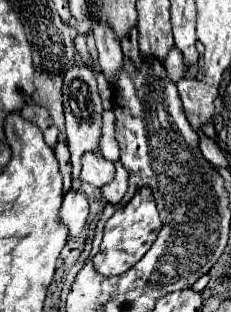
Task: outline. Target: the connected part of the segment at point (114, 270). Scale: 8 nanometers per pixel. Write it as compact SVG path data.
M150 188L138 190L134 198L120 210L114 212L114 216L104 226L104 240L100 246L100 252L94 256L94 268L102 276L120 276L128 268L132 268L154 244L158 230L162 228L156 202L152 198Z

